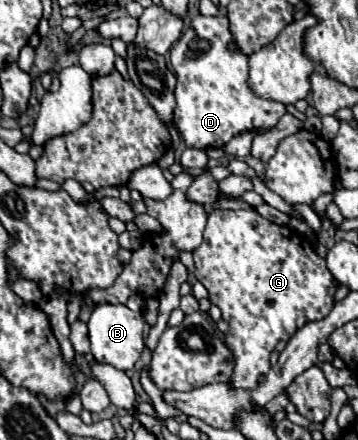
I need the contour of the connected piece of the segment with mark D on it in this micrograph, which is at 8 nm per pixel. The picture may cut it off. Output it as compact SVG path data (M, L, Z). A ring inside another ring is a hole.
M197 16L191 20L189 28L183 32L183 36L171 46L171 66L177 76L177 88L175 88L175 110L173 120L179 128L187 148L223 148L233 136L241 132L253 132L259 128L273 128L277 120L285 114L285 104L273 102L269 98L261 98L253 94L249 86L249 56L243 54L237 48L231 48L233 34L229 30L227 16Z

